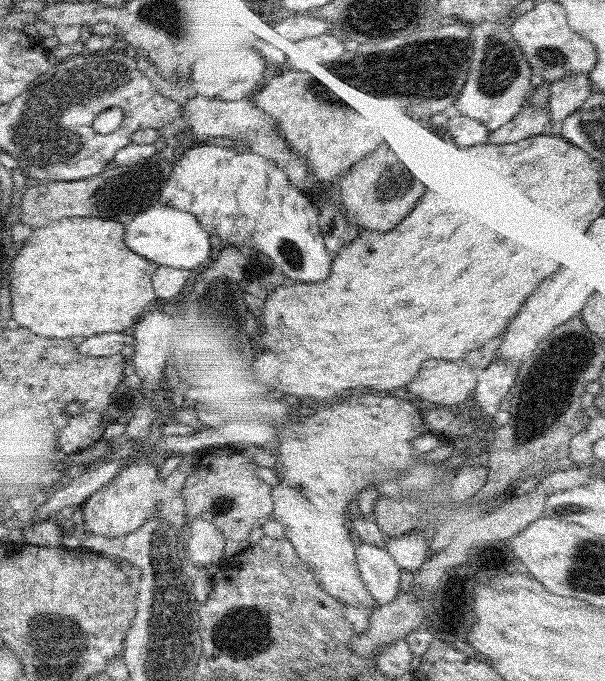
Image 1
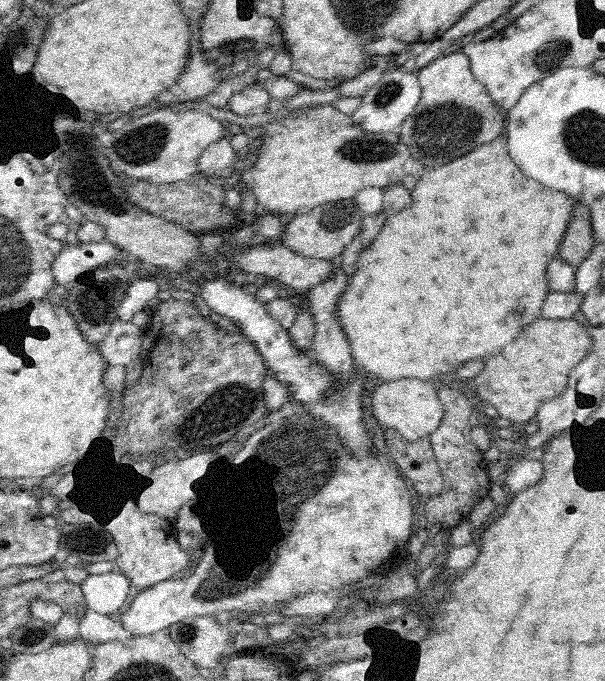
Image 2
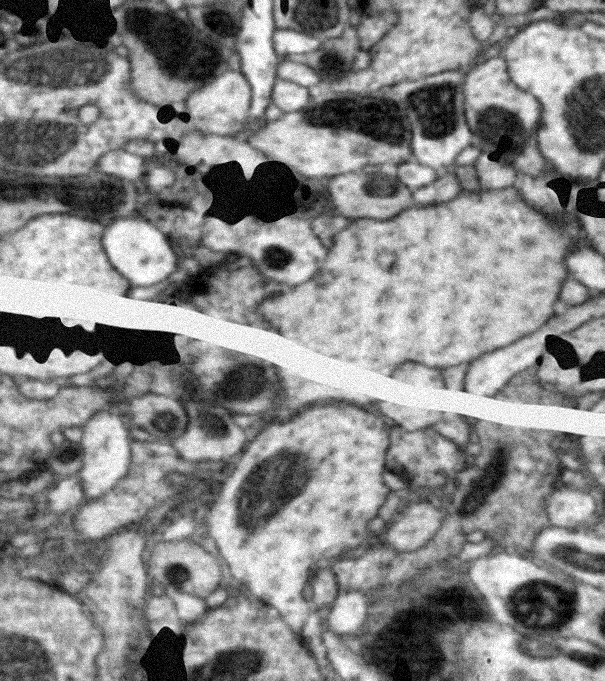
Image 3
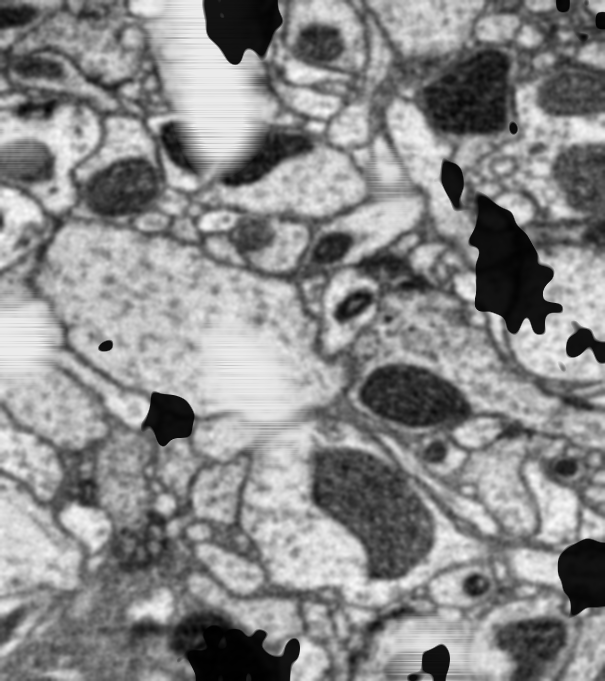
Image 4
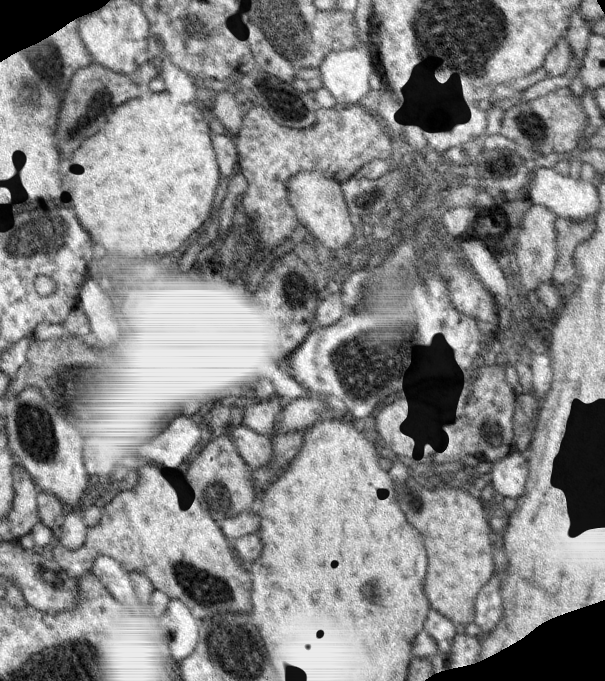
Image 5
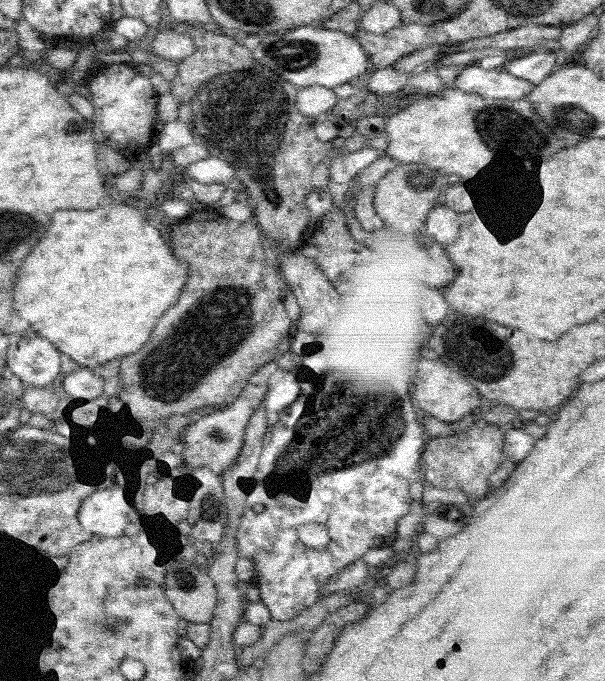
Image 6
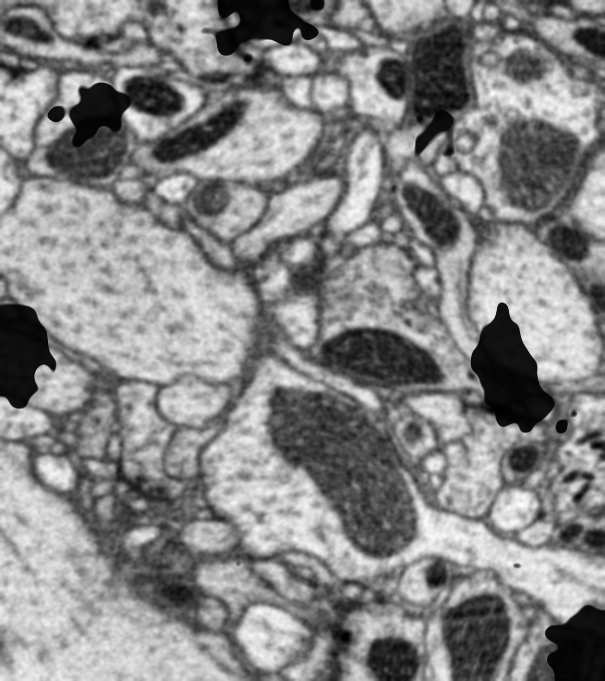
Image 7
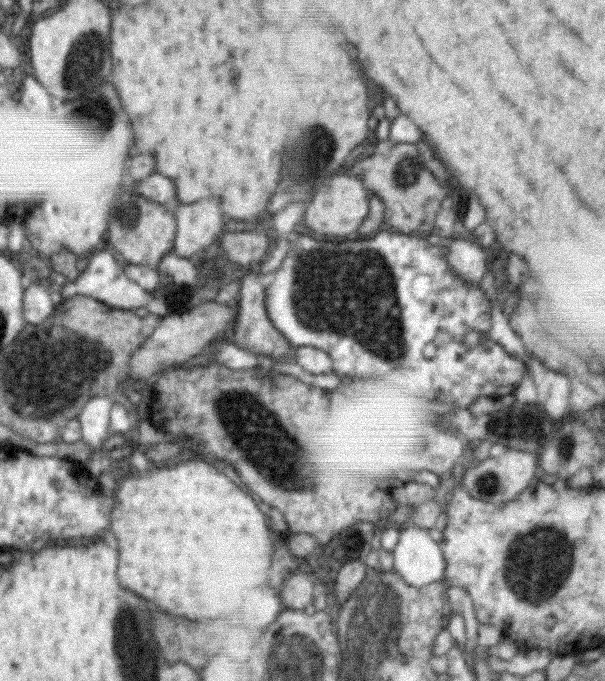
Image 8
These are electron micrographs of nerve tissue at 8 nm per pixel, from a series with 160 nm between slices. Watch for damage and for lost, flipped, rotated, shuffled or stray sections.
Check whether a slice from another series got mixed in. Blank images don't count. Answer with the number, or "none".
none

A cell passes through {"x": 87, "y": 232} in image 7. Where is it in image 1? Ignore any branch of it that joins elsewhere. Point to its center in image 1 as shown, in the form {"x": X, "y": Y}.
{"x": 446, "y": 281}

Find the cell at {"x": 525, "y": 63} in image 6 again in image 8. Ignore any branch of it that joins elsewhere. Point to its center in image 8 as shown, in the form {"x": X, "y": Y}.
{"x": 37, "y": 100}

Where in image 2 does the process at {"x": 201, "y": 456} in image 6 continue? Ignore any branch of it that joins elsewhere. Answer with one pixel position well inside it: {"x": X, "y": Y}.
{"x": 167, "y": 489}

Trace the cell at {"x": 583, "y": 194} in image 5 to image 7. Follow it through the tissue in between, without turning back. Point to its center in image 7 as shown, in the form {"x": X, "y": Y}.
{"x": 274, "y": 635}

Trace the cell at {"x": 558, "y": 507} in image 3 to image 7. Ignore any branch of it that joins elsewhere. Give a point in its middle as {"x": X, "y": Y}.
{"x": 55, "y": 471}

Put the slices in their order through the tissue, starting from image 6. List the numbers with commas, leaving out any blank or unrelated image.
6, 8, 5, 2, 7, 4, 3, 1

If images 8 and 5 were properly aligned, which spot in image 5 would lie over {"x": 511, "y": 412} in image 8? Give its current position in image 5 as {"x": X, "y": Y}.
{"x": 493, "y": 176}

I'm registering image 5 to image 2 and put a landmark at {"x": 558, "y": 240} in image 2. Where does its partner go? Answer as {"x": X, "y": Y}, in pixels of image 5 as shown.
{"x": 392, "y": 662}

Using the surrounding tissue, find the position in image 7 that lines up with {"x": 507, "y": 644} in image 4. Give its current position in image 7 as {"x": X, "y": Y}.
{"x": 456, "y": 634}

